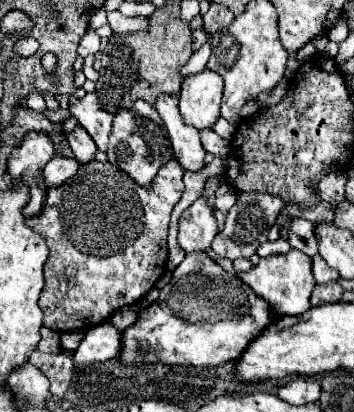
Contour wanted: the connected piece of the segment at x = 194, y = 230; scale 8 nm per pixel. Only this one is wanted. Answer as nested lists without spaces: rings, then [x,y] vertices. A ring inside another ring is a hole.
[[[198,198],[182,216],[178,230],[178,246],[186,252],[206,252],[218,234],[218,226],[212,214],[212,208]]]

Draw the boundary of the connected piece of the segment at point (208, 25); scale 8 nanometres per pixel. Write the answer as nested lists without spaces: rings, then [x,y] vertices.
[[[210,4],[210,10],[204,14],[204,30],[208,34],[216,34],[220,32],[222,28],[230,26],[234,20],[234,14],[226,8],[226,6],[220,6],[220,4]]]

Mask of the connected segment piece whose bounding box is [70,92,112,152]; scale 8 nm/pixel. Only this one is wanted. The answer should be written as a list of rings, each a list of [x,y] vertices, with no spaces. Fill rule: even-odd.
[[[96,94],[82,96],[74,106],[70,106],[72,116],[80,122],[80,126],[92,136],[98,150],[108,150],[108,140],[112,134],[112,118],[108,112],[100,110],[96,104]]]

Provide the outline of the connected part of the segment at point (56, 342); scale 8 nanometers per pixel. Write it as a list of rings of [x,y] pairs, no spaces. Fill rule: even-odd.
[[[42,326],[42,340],[38,344],[38,350],[40,352],[46,352],[46,354],[56,354],[60,352],[60,338],[58,338],[58,332]]]

